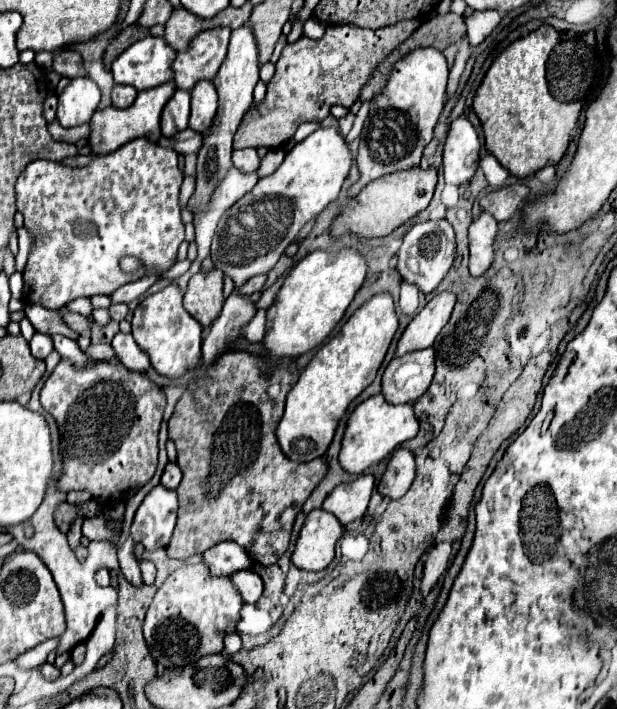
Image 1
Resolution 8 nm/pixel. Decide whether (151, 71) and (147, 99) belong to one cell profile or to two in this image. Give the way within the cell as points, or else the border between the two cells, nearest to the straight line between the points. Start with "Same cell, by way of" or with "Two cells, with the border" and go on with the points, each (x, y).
Two cells, with the border (138, 91), (155, 88), (160, 84), (164, 84), (164, 82), (169, 82), (170, 80), (174, 79)

